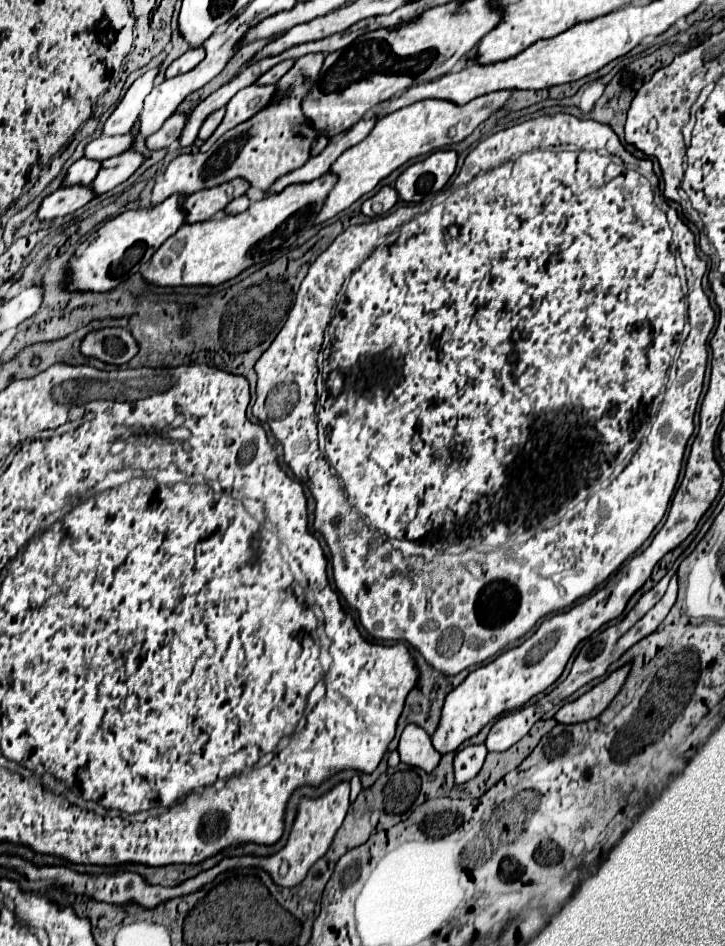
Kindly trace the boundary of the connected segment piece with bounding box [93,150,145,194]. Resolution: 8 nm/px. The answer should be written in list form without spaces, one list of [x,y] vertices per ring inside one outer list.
[[[127,150],[119,156],[113,156],[113,158],[107,158],[101,162],[101,170],[99,170],[99,176],[95,178],[95,192],[103,194],[111,188],[115,188],[117,184],[125,182],[141,164],[143,164],[145,156],[135,152],[135,150]]]

